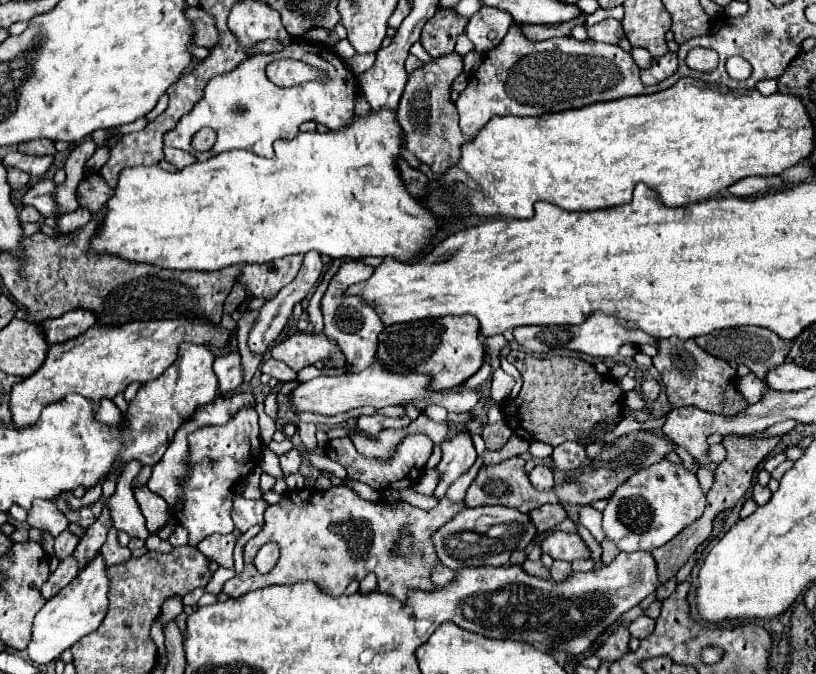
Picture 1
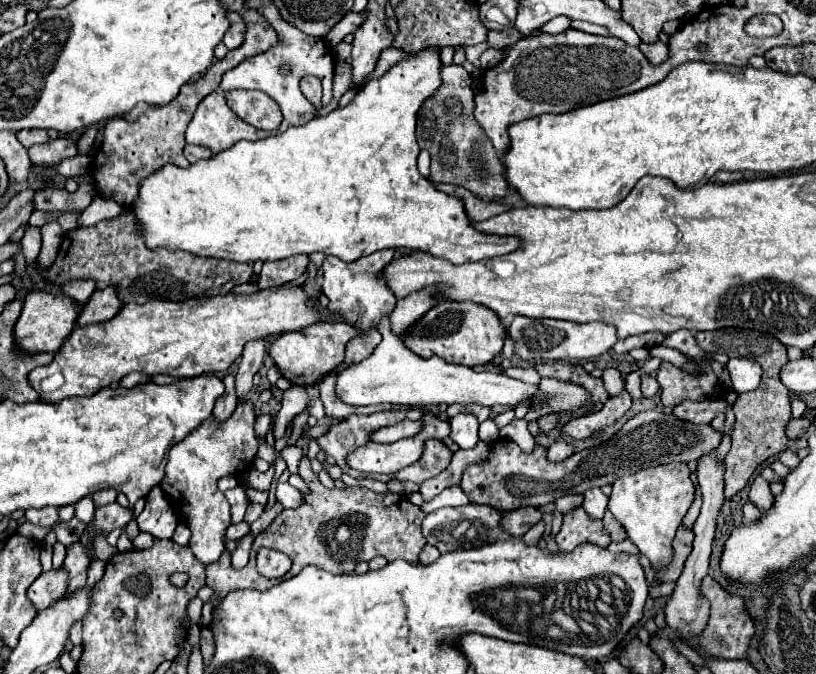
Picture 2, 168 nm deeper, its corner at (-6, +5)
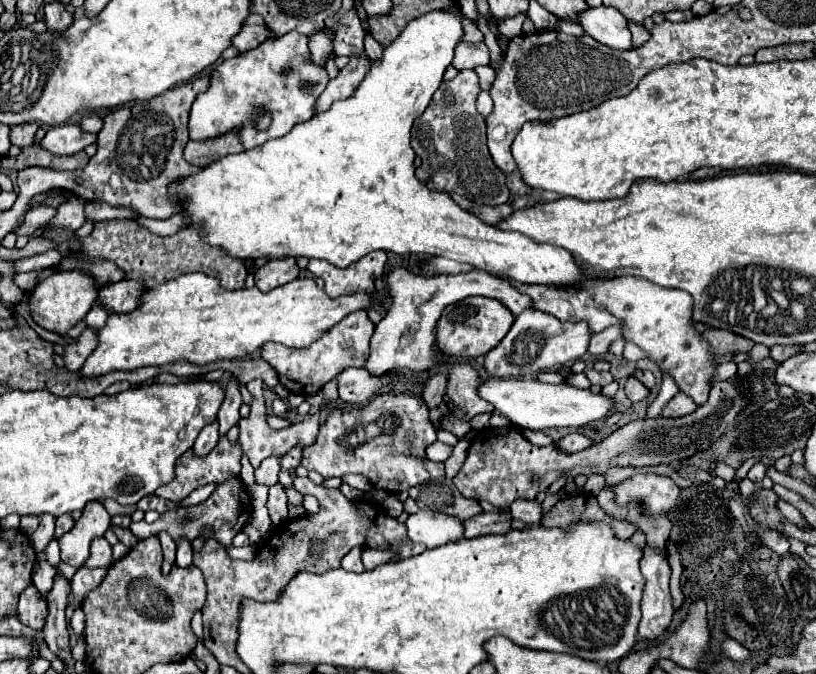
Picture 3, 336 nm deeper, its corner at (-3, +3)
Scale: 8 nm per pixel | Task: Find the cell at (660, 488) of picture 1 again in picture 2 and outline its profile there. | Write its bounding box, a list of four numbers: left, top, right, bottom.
[608,462,694,574]

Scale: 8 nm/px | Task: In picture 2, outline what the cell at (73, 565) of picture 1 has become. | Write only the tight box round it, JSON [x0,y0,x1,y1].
[28,570,68,610]

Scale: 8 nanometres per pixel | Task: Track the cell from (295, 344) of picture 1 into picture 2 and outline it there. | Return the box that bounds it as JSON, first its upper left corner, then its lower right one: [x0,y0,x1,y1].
[268,322,358,386]

